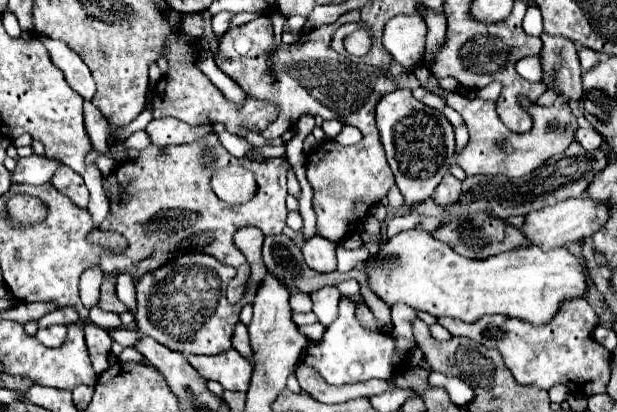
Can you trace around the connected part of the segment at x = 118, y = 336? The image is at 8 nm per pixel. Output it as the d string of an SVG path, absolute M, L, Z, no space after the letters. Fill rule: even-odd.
M113 328L113 330L109 330L109 336L111 336L115 342L119 342L121 346L131 346L131 344L135 344L135 340L137 340L137 332L127 330L127 328Z

